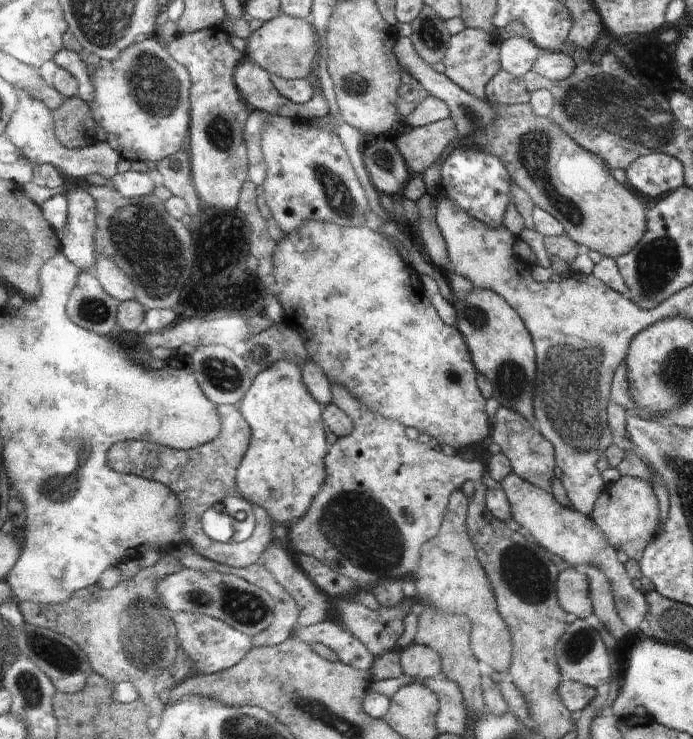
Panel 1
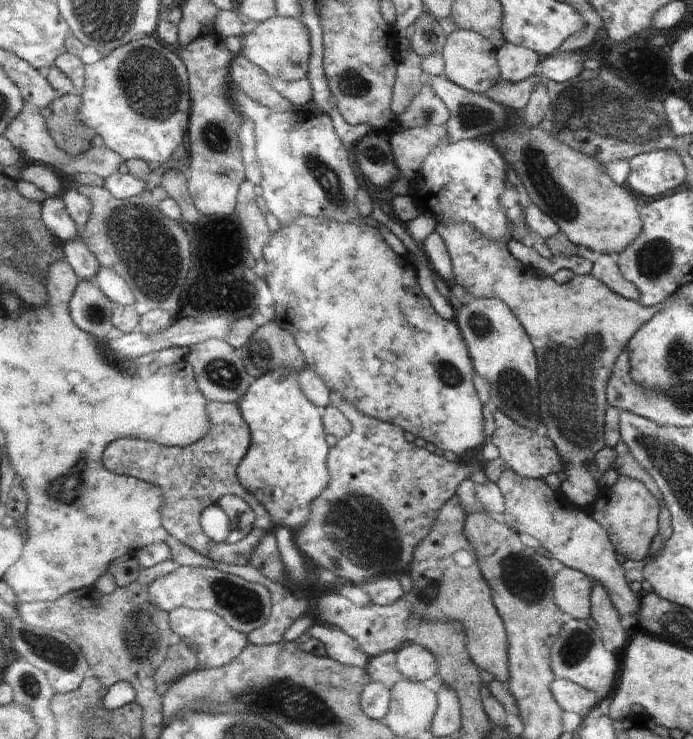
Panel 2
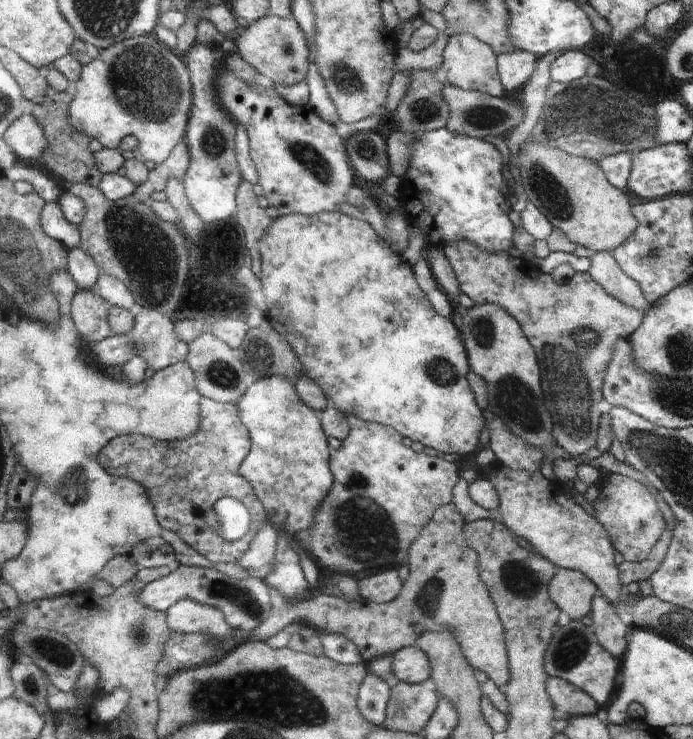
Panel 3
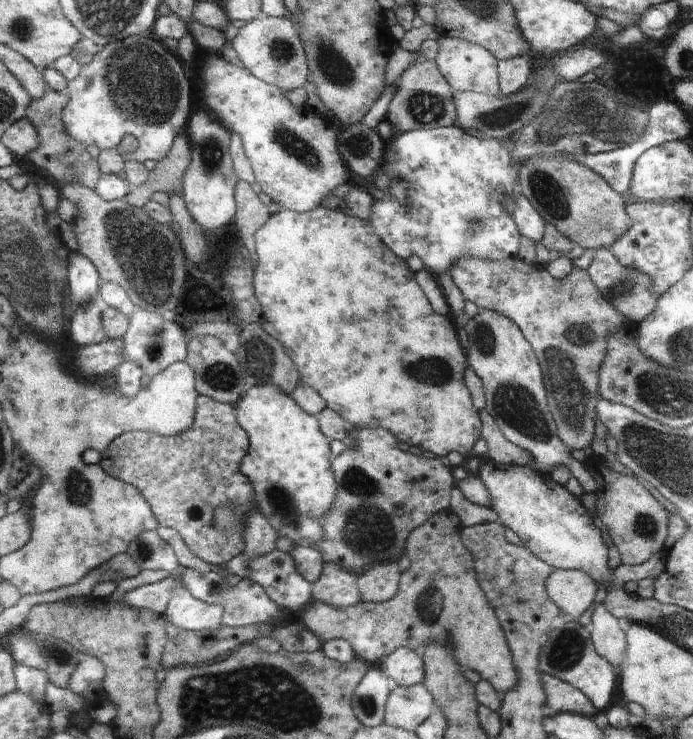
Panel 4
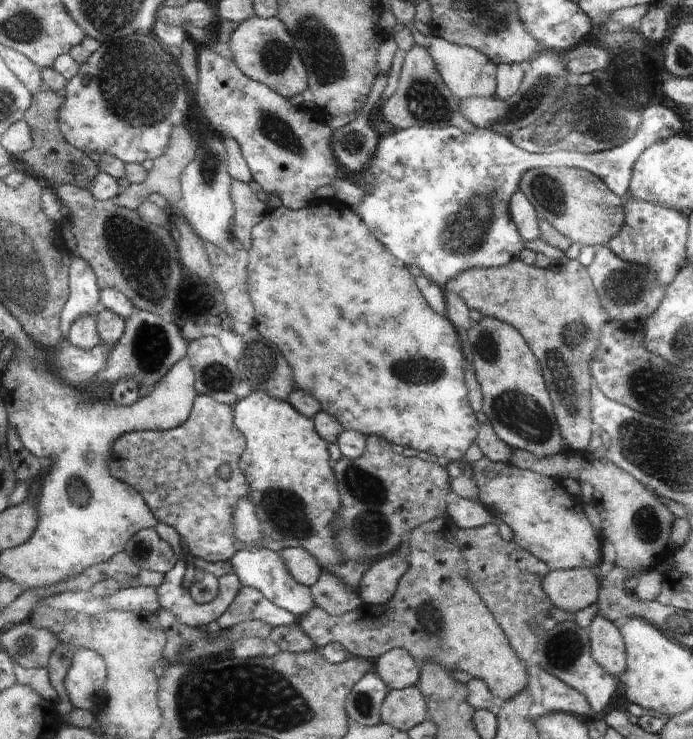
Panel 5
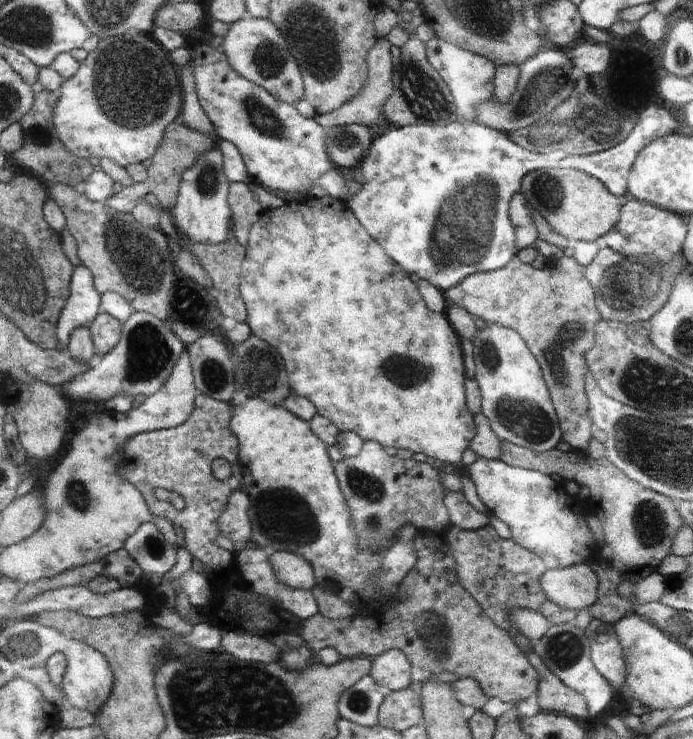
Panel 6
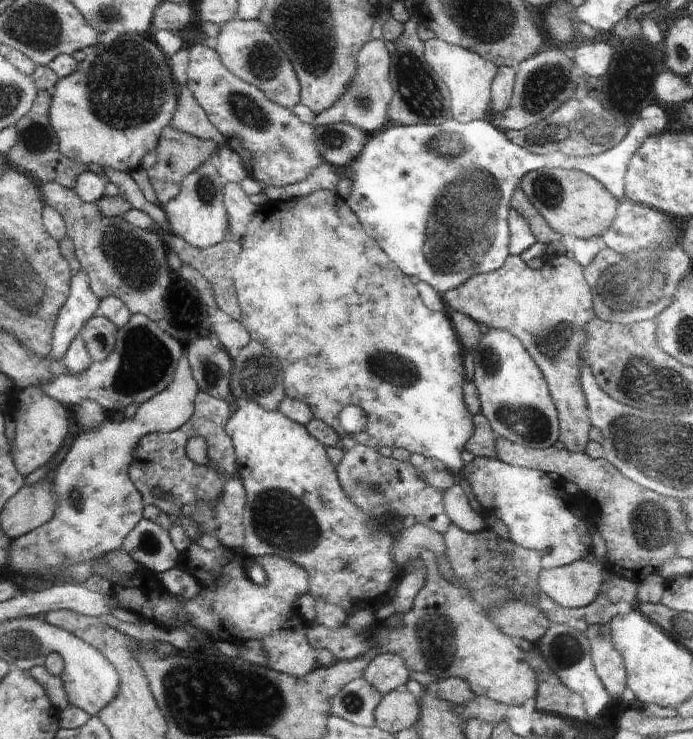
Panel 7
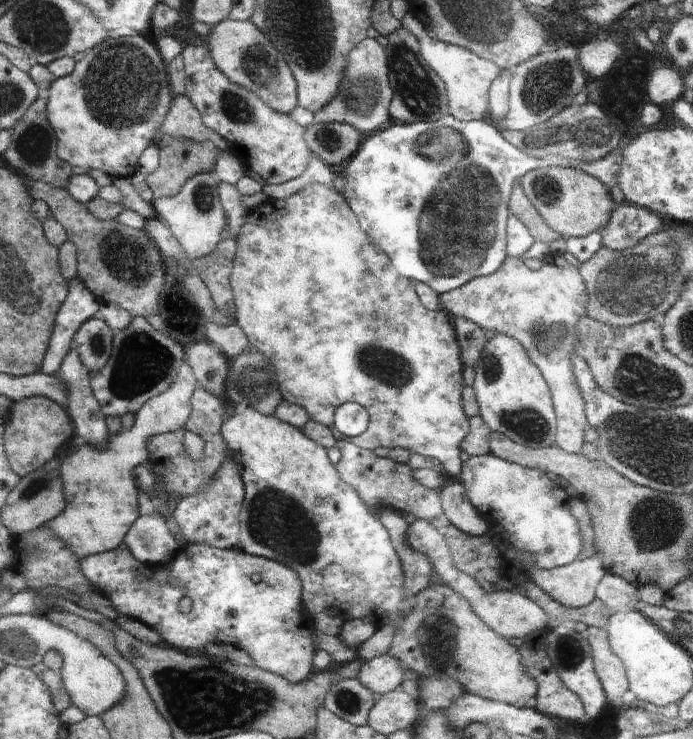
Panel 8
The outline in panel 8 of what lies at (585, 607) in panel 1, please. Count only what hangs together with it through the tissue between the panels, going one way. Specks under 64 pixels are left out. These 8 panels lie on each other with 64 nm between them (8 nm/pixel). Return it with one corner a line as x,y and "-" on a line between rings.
598,554
587,560
576,560
552,569
529,569
532,581
557,603
566,607
591,605
606,576

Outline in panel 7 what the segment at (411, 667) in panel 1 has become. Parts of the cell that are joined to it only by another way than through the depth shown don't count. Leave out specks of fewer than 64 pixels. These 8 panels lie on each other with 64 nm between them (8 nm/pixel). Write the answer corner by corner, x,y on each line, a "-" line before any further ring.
378,654
368,662
363,678
370,682
378,693
386,695
404,688
409,681
409,670
398,654

